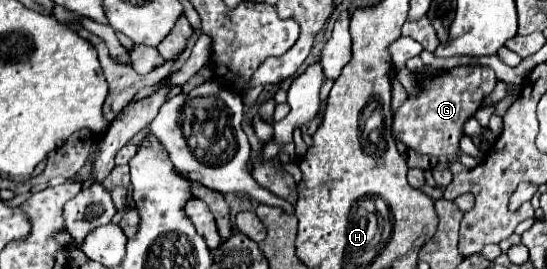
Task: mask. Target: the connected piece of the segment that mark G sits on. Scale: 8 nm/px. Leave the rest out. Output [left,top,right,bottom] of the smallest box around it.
[392,65,496,157]

